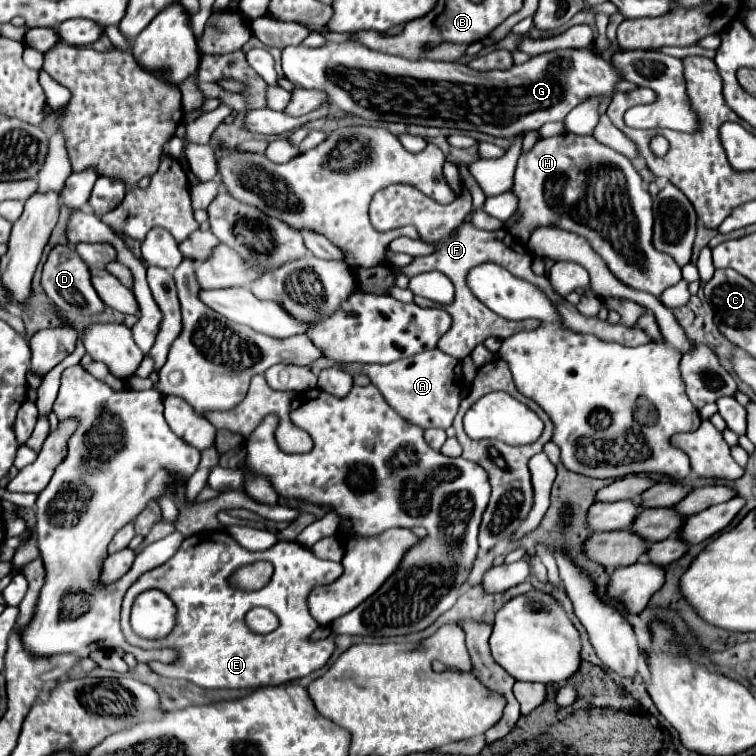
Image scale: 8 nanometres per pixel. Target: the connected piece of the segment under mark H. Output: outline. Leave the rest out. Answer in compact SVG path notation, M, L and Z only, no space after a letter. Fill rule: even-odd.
M558 135L540 139L528 153L520 155L510 193L518 197L516 221L510 233L526 243L538 227L560 227L582 235L604 259L618 281L636 291L660 297L664 289L676 285L682 275L676 261L652 249L652 197L644 189L642 177L628 157L598 143L594 137ZM588 191L606 191L606 217L592 217L586 209Z

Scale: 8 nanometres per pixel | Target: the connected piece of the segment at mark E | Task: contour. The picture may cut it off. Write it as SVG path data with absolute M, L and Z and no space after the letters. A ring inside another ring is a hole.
M224 531L198 533L184 539L182 547L168 563L140 575L136 583L128 589L128 593L124 595L122 615L120 615L122 633L130 645L142 649L164 649L164 647L178 649L176 661L150 663L150 667L158 665L152 671L156 671L162 677L188 679L190 683L203 689L258 688L260 685L278 685L278 683L296 681L326 665L326 661L334 651L334 635L316 643L308 641L308 635L318 627L318 623L308 613L306 597L316 585L336 581L340 573L342 573L340 563L322 561L310 549L298 543L280 541L266 551L252 553L246 551L242 545L238 545ZM260 559L266 559L274 565L274 575L270 583L258 591L248 591L248 593L234 591L226 581L228 575L234 569ZM152 587L168 593L174 605L178 607L174 631L158 641L150 641L134 635L128 623L134 597ZM252 607L270 609L280 621L278 629L268 635L252 633L244 623L244 615Z

